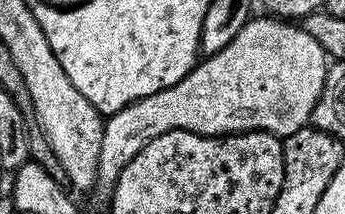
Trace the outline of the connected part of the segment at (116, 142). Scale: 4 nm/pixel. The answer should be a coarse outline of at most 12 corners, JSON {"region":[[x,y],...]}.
{"region":[[250,17],[175,85],[105,119],[96,194],[168,131],[295,133],[327,56]]}

